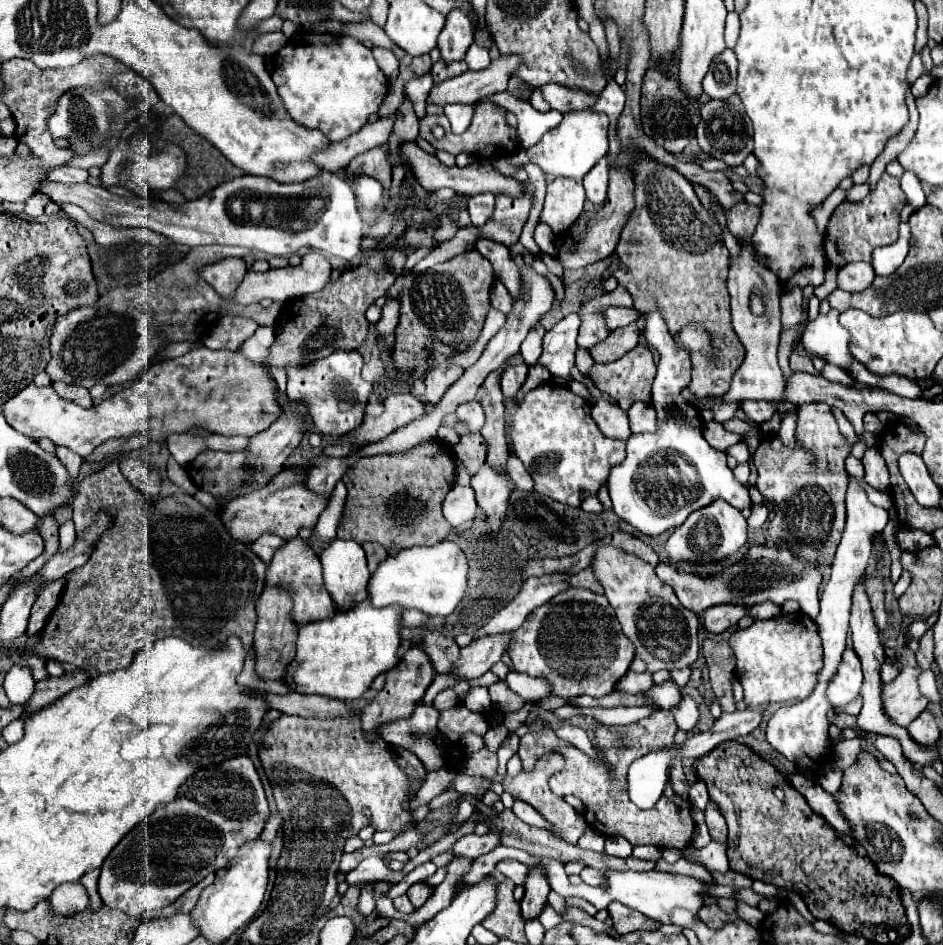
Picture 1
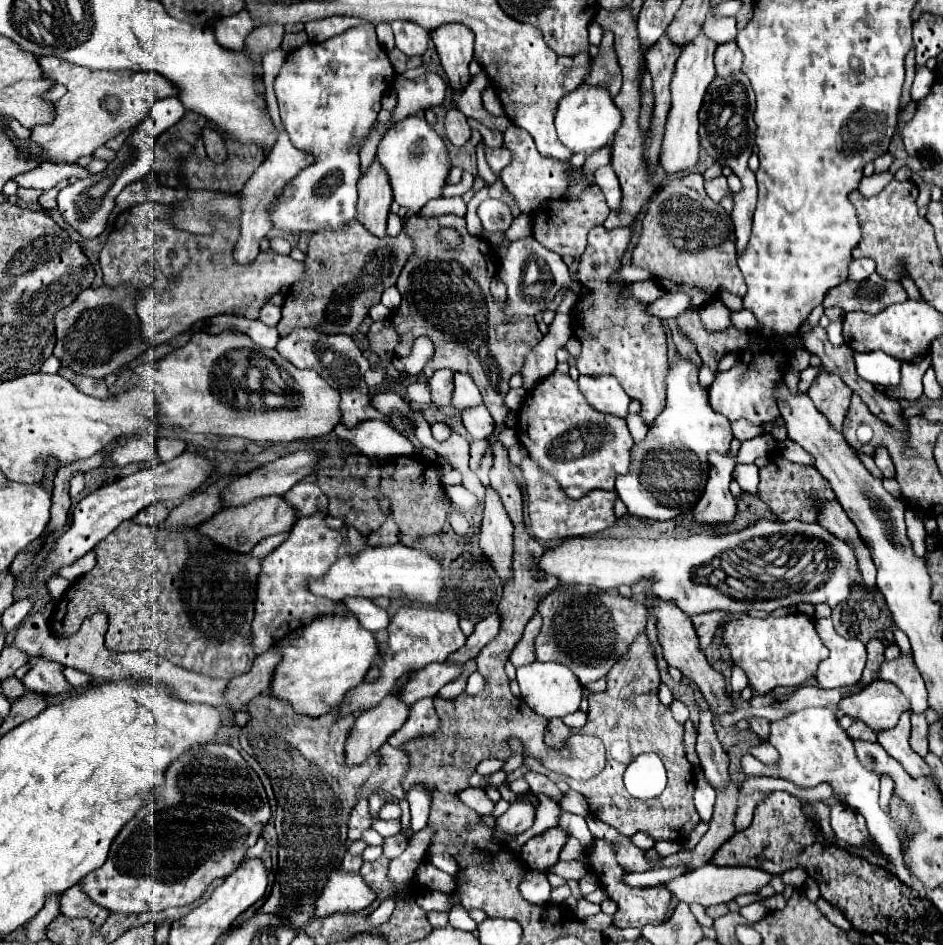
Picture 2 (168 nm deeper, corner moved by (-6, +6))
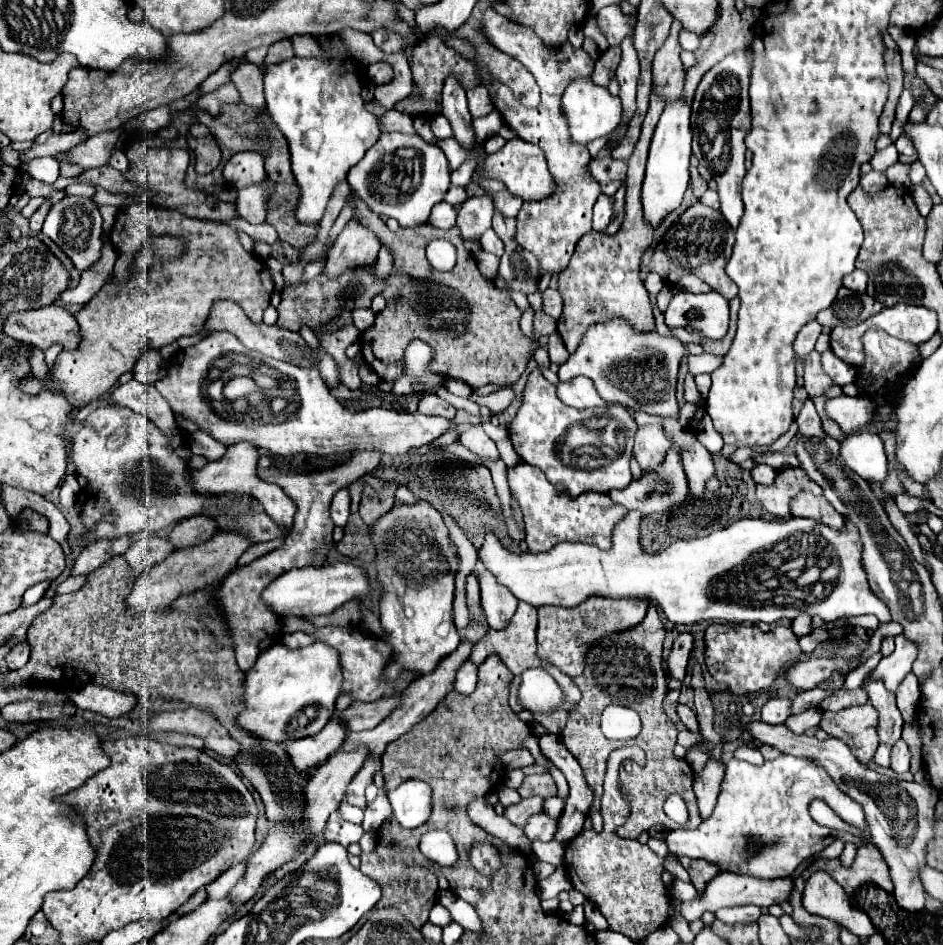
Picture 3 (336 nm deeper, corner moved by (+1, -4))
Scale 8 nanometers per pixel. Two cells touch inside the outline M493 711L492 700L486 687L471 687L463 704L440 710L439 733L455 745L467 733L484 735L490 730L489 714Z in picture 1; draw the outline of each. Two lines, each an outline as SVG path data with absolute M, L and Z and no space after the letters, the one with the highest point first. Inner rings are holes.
M471 687L471 691L469 691L469 695L465 698L463 705L473 712L480 714L489 715L493 711L492 700L486 687Z
M463 704L440 710L439 733L455 745L467 733L484 735L490 730L489 715L473 712Z

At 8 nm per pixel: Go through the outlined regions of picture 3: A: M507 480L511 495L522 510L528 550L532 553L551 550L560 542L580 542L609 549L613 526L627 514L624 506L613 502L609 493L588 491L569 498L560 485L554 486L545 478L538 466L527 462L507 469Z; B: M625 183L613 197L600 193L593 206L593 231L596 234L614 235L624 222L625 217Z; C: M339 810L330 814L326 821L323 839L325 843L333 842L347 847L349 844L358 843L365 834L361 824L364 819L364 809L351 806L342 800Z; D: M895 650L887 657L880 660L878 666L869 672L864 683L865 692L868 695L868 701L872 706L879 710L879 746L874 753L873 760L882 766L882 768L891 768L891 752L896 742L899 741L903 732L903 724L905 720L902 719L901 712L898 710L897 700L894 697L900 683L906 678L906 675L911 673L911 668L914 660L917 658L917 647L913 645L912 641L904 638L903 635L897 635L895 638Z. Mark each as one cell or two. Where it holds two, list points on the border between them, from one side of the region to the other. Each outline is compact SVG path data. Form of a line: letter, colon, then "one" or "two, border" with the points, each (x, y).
A: one
B: two, border (612, 197), (612, 216), (602, 233)
C: two, border (339, 811), (346, 820), (360, 825)
D: two, border (866, 681), (878, 680), (893, 695)

